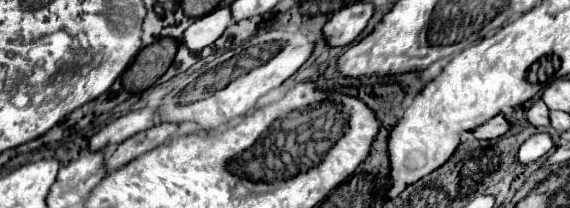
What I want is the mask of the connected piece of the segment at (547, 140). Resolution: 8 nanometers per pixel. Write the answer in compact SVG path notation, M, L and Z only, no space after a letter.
M534 134L530 136L518 150L518 162L520 164L528 164L534 162L538 158L542 158L550 148L552 148L552 138L550 134Z

